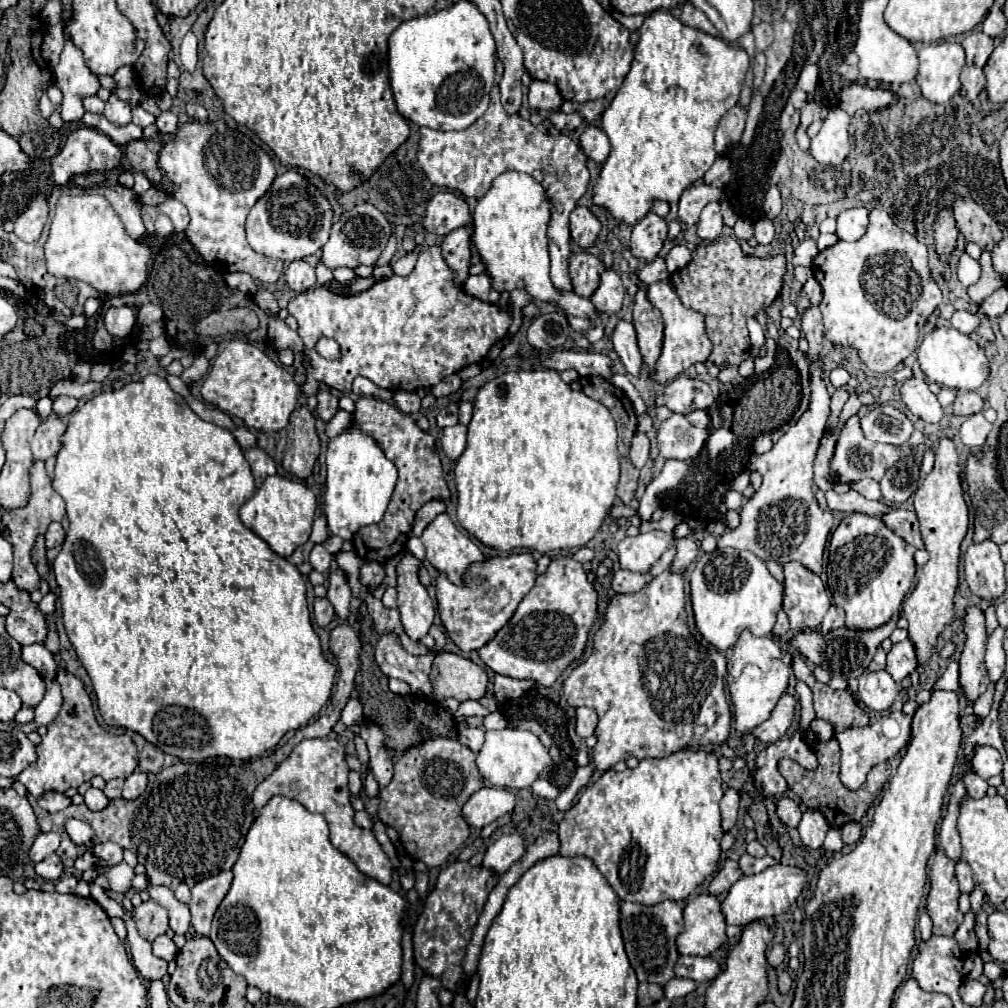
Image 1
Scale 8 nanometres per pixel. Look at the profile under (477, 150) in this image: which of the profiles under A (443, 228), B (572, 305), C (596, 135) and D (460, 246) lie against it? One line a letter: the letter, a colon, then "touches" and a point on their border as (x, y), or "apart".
A: touches (455, 191)
B: touches (548, 224)
C: touches (583, 151)
D: apart

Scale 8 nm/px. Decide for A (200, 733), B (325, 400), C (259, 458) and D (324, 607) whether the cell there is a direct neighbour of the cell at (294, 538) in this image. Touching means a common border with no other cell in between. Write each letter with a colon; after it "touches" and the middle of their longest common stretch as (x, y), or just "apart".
A: touches (256, 533)
B: apart
C: touches (265, 479)
D: apart

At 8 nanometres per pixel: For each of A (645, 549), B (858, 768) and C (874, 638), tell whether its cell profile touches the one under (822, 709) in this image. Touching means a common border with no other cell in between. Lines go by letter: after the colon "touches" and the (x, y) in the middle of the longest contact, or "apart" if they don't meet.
A: apart
B: touches (852, 727)
C: touches (803, 658)

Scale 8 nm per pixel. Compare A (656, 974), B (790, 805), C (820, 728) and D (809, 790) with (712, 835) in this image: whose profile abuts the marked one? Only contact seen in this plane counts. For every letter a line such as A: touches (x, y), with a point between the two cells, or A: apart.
A: touches (651, 904)
B: apart
C: apart
D: apart

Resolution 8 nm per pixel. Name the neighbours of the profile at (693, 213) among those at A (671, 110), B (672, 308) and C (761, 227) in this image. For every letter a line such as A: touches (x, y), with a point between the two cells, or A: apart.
A: touches (683, 191)
B: apart
C: apart

